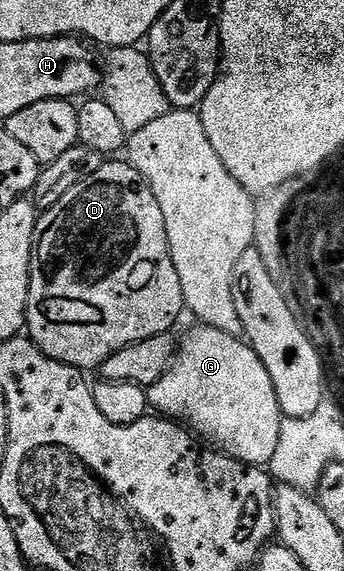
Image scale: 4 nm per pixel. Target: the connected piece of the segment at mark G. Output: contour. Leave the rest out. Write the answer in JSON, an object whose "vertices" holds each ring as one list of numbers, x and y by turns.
{"vertices":[[195,324,178,343,170,368,146,391,147,405,156,415,182,424,230,458,261,467,273,460,284,416,265,364,242,337]]}

